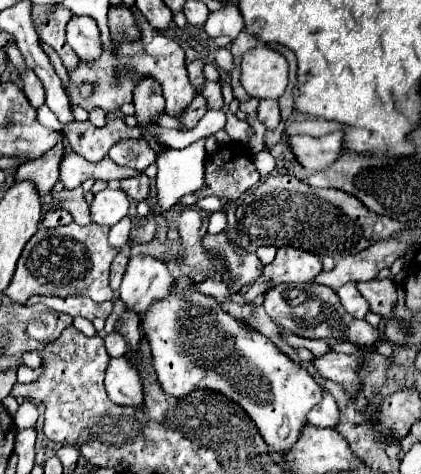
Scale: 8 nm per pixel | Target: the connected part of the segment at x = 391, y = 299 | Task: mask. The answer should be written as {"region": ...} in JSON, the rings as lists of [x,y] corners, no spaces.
{"region":[[[376,278],[368,282],[356,282],[356,288],[370,304],[370,310],[382,318],[392,316],[392,308],[396,304],[396,286],[390,278]]]}

